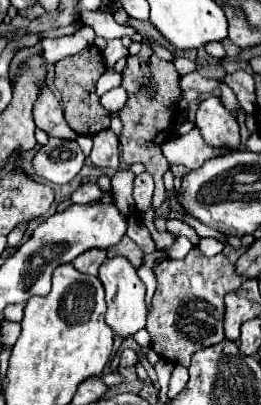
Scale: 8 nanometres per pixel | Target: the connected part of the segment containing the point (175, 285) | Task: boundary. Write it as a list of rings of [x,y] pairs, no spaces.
[[[197,247],[189,251],[183,261],[163,259],[155,269],[157,291],[153,295],[153,309],[147,315],[147,331],[151,333],[151,347],[159,357],[189,367],[195,351],[221,343],[223,335],[223,299],[233,289],[239,289],[243,279],[235,273],[229,259],[219,253],[215,257],[203,257]]]

